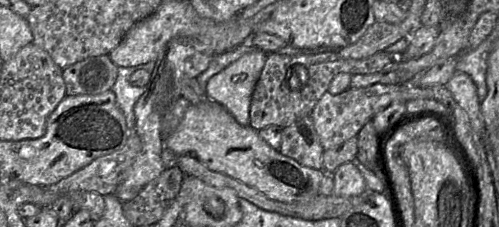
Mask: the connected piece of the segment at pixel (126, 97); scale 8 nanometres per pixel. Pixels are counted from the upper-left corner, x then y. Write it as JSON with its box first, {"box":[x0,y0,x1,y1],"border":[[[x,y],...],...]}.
{"box":[111,66,145,130],"border":[[[119,66],[116,81],[111,88],[115,93],[116,104],[122,111],[129,130],[133,130],[135,126],[134,105],[145,91],[145,86],[134,86],[129,82],[129,76],[134,72],[133,68],[134,66]]]}

